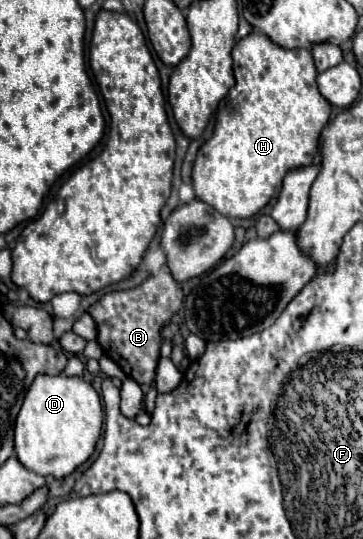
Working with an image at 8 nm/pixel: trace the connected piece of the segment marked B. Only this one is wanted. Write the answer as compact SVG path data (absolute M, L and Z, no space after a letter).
M164 265L156 277L146 277L136 289L106 293L88 309L88 313L98 325L98 343L104 353L116 361L130 379L138 381L140 385L150 385L160 359L160 329L172 319L174 313L178 313L182 303L182 287L174 281L170 269Z

